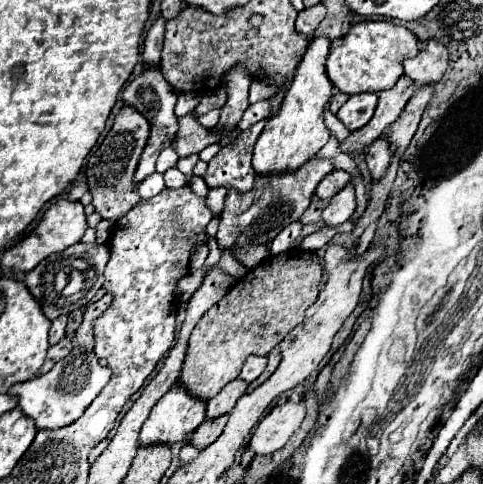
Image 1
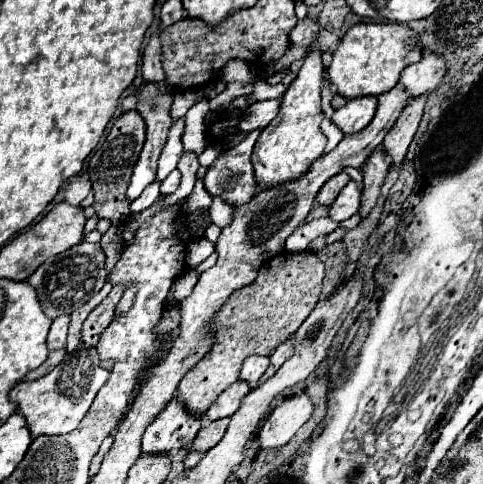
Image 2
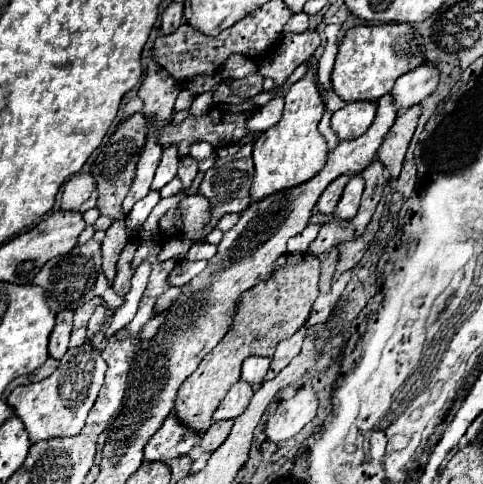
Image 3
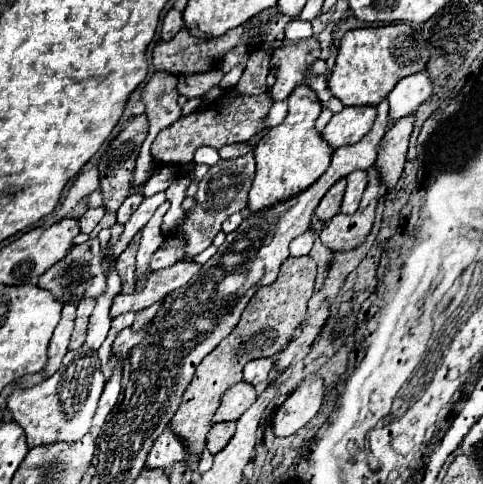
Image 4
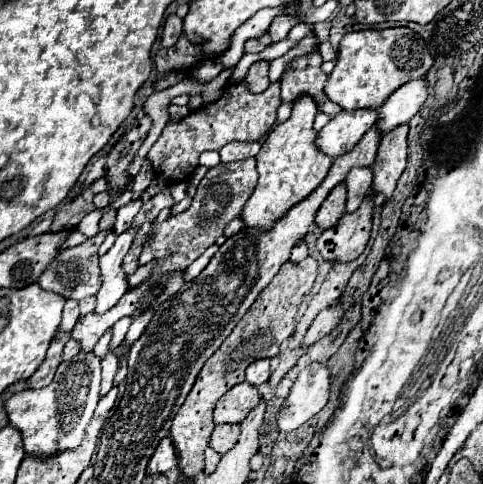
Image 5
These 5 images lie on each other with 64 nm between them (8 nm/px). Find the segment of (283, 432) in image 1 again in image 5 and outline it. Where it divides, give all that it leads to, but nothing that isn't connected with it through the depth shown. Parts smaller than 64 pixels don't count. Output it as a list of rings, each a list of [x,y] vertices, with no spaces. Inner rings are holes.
[[[322,362],[308,364],[296,378],[278,412],[280,432],[292,432],[318,414],[330,398],[330,370]]]

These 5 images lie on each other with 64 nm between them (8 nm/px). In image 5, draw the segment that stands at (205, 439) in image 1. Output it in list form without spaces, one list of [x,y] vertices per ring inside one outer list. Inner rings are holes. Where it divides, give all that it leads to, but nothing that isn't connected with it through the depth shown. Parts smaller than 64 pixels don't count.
[[[224,424],[224,426],[216,426],[212,432],[212,440],[210,440],[210,448],[226,454],[228,448],[234,448],[240,436],[240,424]]]

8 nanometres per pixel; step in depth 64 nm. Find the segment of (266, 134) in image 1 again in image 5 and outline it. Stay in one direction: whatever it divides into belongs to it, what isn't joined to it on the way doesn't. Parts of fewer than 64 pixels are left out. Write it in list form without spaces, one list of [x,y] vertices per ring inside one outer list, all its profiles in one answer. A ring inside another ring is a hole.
[[[302,96],[300,100],[296,100],[292,108],[292,116],[286,122],[278,124],[268,134],[266,142],[262,144],[262,150],[256,156],[258,174],[260,174],[258,186],[254,188],[252,196],[248,198],[240,214],[244,226],[270,232],[276,220],[280,220],[292,206],[308,198],[326,178],[332,160],[316,150],[316,144],[314,144],[316,132],[312,128],[316,112],[318,108],[314,100],[310,96]]]

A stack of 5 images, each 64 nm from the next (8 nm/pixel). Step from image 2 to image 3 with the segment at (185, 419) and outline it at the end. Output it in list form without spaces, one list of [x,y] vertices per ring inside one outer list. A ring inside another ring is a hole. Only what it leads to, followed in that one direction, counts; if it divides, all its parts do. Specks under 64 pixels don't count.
[[[172,414],[160,428],[160,432],[156,432],[156,436],[152,436],[152,440],[148,440],[146,450],[144,450],[144,460],[148,462],[168,462],[172,458],[180,458],[186,456],[190,452],[192,446],[196,446],[200,442],[200,436],[196,436],[190,428],[182,426],[176,416]]]

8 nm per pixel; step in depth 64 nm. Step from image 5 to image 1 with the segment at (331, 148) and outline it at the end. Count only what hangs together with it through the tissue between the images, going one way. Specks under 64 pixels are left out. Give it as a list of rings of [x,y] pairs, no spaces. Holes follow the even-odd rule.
[[[362,92],[362,94],[356,94],[356,96],[350,96],[348,102],[338,110],[338,120],[350,130],[360,130],[362,126],[366,126],[374,114],[374,108],[376,108],[376,94],[372,92]]]

